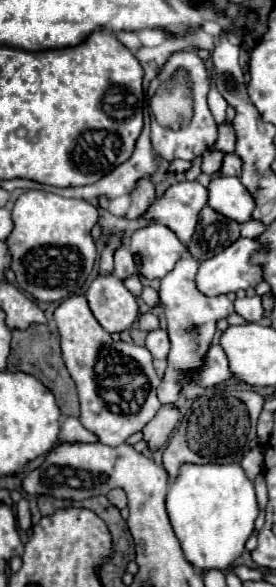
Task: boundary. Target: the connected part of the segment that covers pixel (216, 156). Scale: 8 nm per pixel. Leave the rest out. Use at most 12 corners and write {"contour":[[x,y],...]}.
{"contour":[[205,152],[201,170],[207,176],[221,172],[225,154]]}

